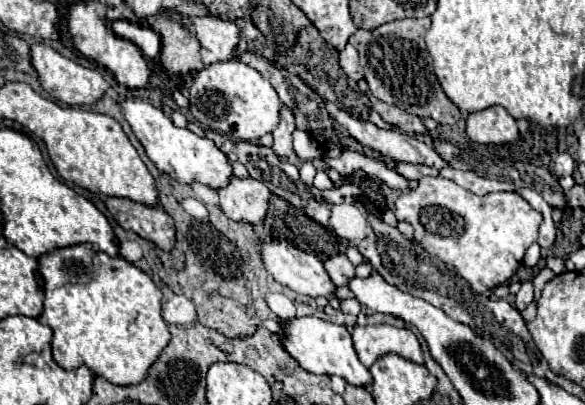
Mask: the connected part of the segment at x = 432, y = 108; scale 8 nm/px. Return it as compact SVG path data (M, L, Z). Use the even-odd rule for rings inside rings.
M430 17L400 19L384 23L376 29L358 29L348 43L352 43L360 55L364 79L370 83L370 91L384 103L396 105L402 111L418 117L430 117L440 125L456 125L460 109L444 95L428 55L424 33L430 27Z

